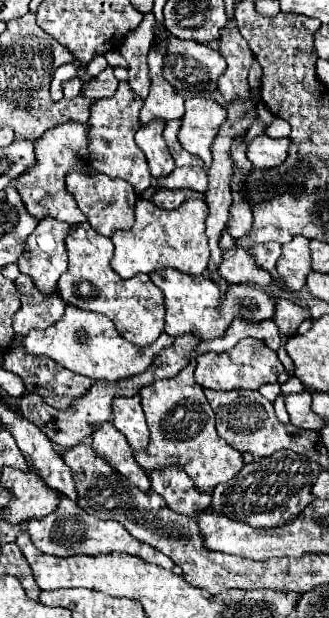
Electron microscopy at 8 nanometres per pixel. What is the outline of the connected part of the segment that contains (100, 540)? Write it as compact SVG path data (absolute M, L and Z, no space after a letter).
M62 497L60 505L56 507L54 513L46 515L44 519L30 519L28 523L28 535L32 537L32 543L36 549L56 555L56 557L72 557L72 555L102 555L102 553L114 553L122 551L128 555L136 555L148 563L154 563L162 569L172 569L174 563L170 557L160 553L158 549L130 537L130 533L118 523L118 521L104 521L100 517L88 515L82 507L78 507L76 501Z

